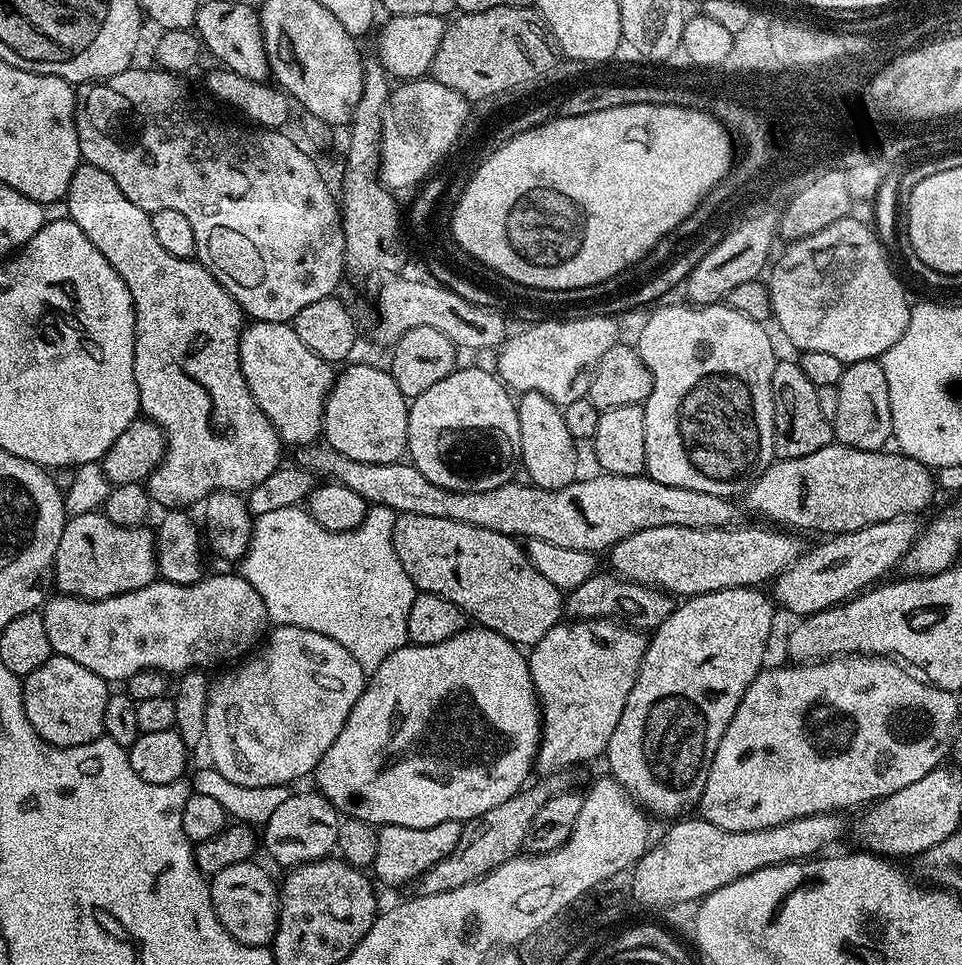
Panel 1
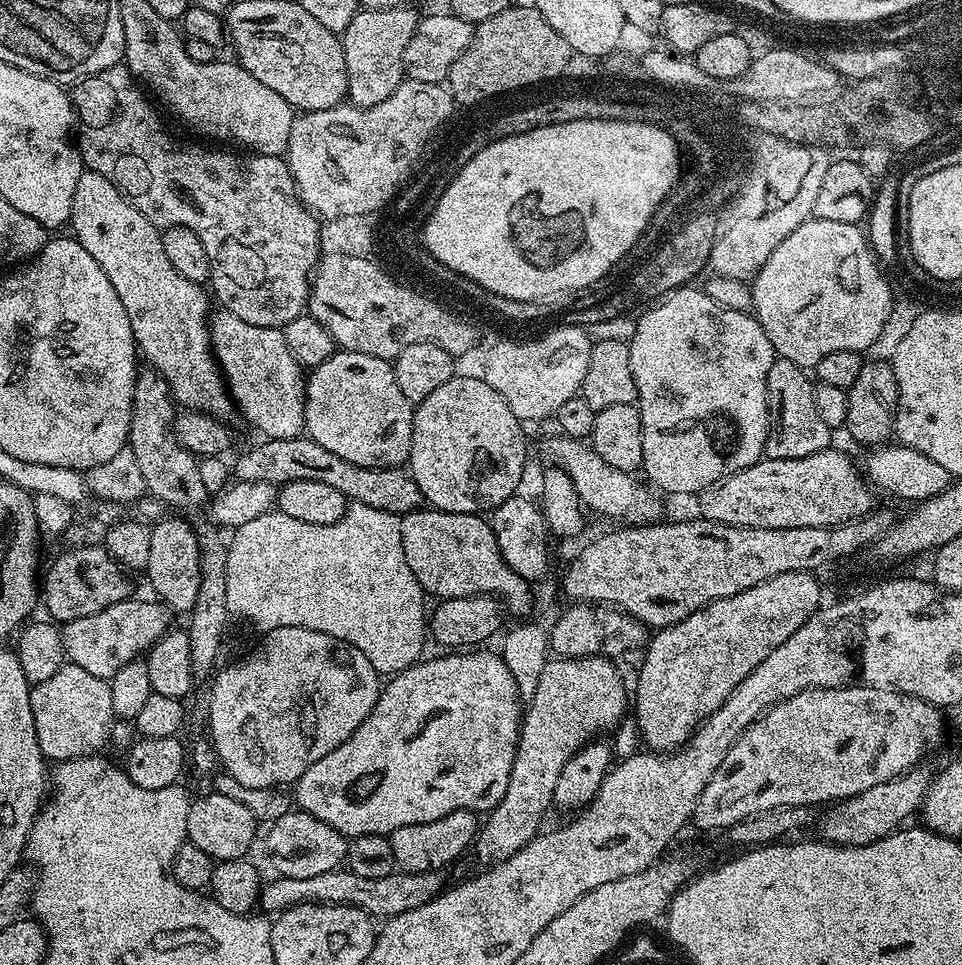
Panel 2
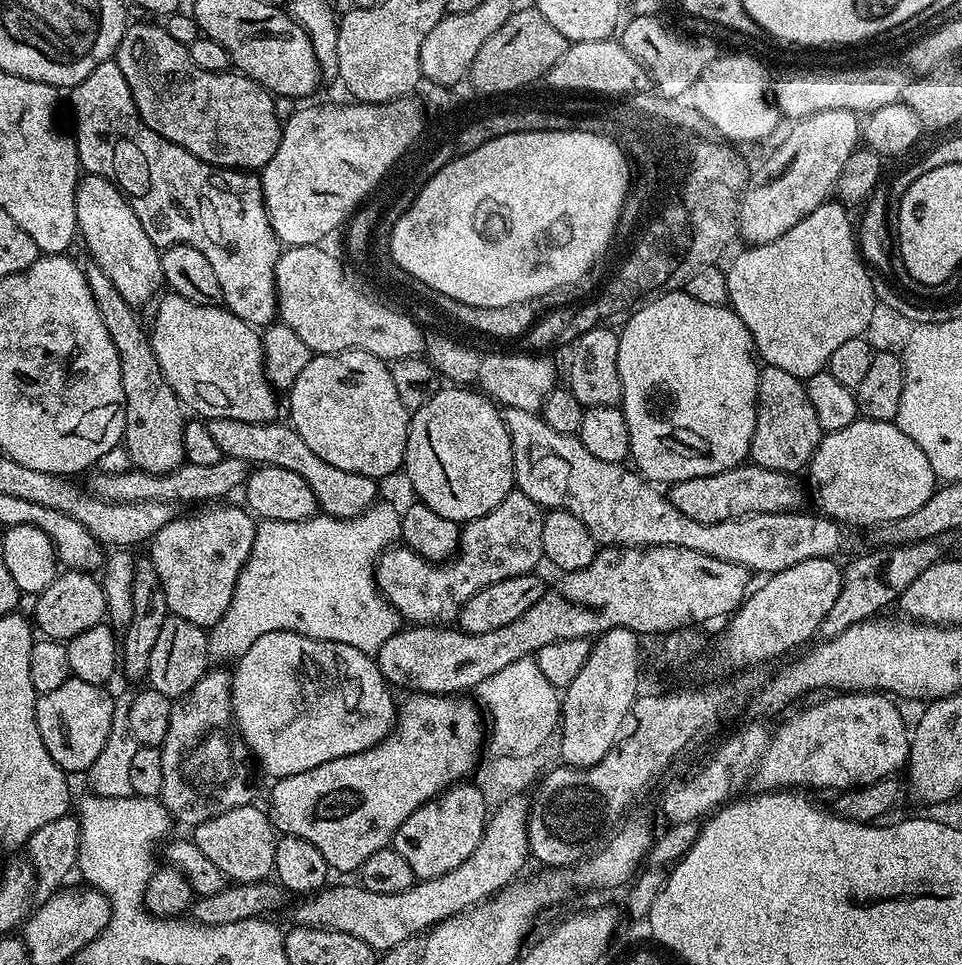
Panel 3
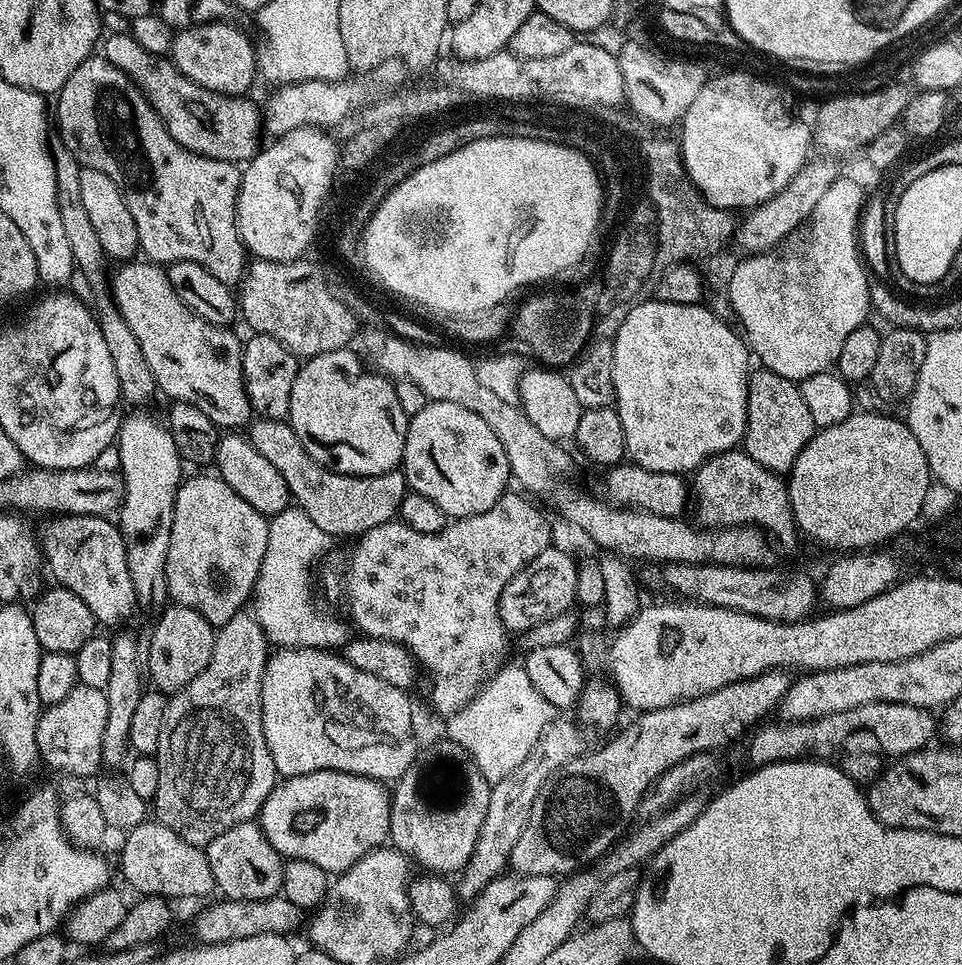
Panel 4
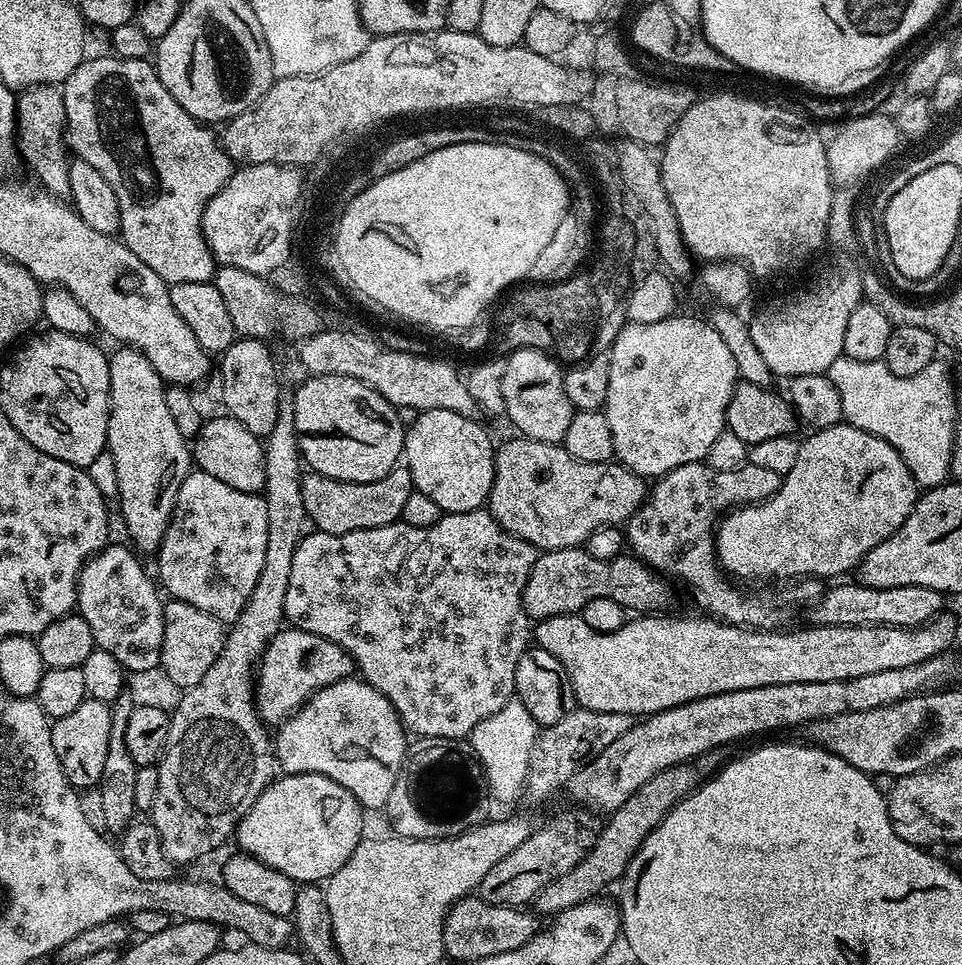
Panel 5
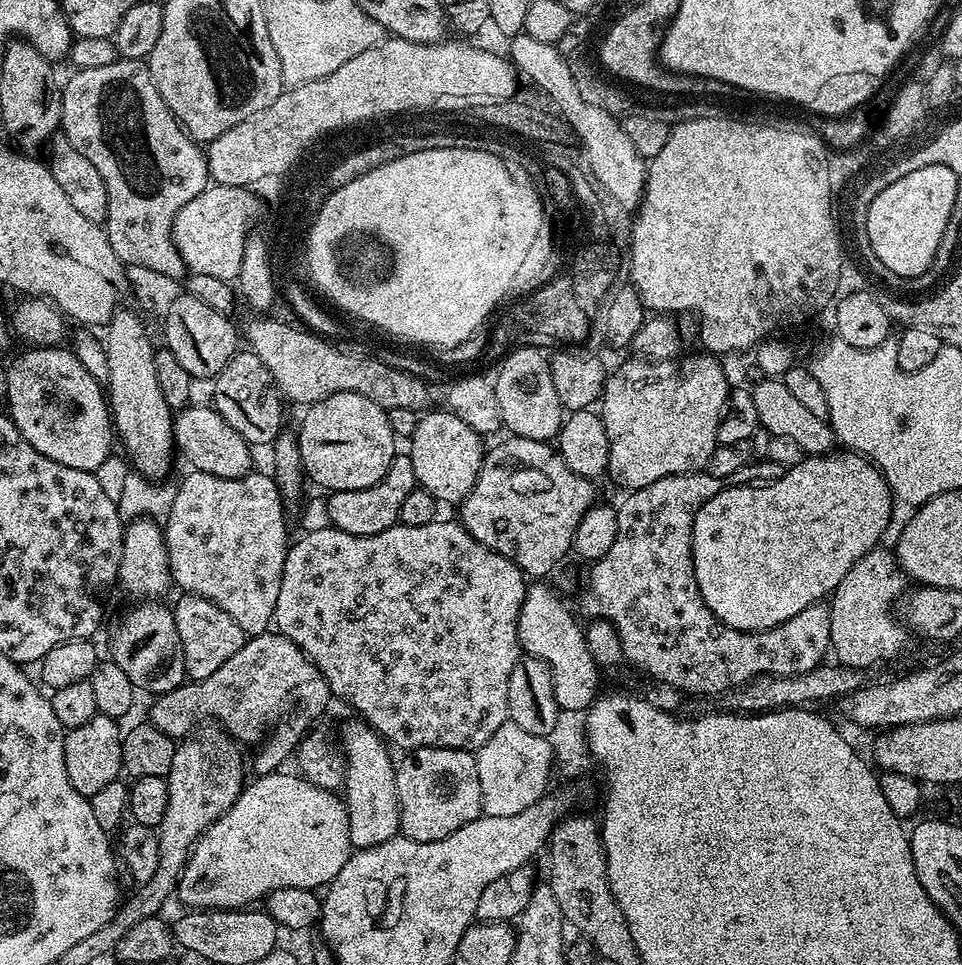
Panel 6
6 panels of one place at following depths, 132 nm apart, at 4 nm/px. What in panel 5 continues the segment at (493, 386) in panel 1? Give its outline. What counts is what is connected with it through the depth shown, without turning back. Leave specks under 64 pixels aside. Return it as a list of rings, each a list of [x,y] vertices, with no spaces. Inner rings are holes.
[[[430,410],[422,412],[418,422],[414,422],[414,426],[405,431],[402,460],[410,470],[413,489],[438,502],[441,513],[473,512],[476,508],[484,508],[488,503],[494,482],[496,454],[487,430],[478,421],[479,419],[470,416],[454,414],[454,410]]]

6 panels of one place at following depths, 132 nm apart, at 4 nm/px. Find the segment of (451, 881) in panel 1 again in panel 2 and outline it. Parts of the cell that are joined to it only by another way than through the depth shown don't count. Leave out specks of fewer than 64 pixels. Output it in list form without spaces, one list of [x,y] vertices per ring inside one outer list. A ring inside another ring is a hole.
[[[347,867],[335,868],[326,874],[314,874],[314,878],[290,878],[277,875],[260,889],[258,908],[261,913],[279,914],[287,908],[299,904],[318,904],[321,906],[335,906],[347,904],[349,908],[361,908],[373,918],[391,918],[402,914],[406,910],[414,910],[434,897],[440,895],[446,887],[445,873],[439,872],[406,872],[397,870],[386,878],[361,878],[360,875],[348,871]]]

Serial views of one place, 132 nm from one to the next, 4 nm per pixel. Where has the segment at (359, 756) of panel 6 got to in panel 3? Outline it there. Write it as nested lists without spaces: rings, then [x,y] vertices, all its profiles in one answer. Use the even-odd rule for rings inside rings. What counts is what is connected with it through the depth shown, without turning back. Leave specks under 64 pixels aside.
[[[271,632],[262,634],[255,642],[248,647],[246,654],[235,661],[236,672],[231,673],[232,678],[232,715],[234,723],[248,747],[249,753],[260,762],[263,770],[272,775],[273,779],[288,777],[290,774],[305,773],[306,770],[320,766],[323,762],[333,761],[334,758],[349,756],[360,753],[362,750],[370,750],[380,744],[388,733],[392,731],[398,720],[398,704],[392,701],[394,695],[384,675],[376,666],[375,659],[369,653],[362,650],[355,650],[354,646],[346,646],[342,642],[326,642],[315,640],[302,634],[293,632]]]

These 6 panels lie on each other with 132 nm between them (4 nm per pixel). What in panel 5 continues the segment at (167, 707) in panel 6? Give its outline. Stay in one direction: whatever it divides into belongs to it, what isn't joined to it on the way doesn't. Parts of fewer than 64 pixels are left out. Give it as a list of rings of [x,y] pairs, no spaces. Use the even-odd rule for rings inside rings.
[[[285,627],[266,646],[257,667],[254,677],[256,712],[265,725],[279,726],[289,716],[293,716],[318,690],[322,690],[339,680],[347,680],[355,672],[356,664],[350,658],[350,654],[346,654],[346,650],[342,650],[342,646],[338,646],[326,638],[318,638],[318,634],[310,634],[301,628]]]

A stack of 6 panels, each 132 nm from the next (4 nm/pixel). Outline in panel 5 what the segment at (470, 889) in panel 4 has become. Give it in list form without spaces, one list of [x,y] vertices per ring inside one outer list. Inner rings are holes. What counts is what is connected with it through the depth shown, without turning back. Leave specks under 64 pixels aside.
[[[576,707],[561,721],[541,729],[531,750],[529,771],[524,796],[532,802],[540,802],[554,792],[567,787],[570,778],[580,766],[588,764],[610,743],[620,738],[631,726],[637,724],[637,717],[628,714],[614,714],[608,711],[588,711]]]

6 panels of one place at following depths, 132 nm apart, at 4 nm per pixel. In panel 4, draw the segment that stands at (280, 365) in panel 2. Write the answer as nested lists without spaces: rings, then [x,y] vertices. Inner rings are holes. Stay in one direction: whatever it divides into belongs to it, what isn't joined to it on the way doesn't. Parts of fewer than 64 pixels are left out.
[[[124,262],[120,268],[111,273],[110,291],[116,301],[122,318],[126,318],[126,326],[134,330],[134,338],[138,338],[138,346],[142,346],[142,354],[146,354],[146,362],[150,366],[150,374],[154,374],[156,387],[161,393],[169,396],[169,401],[190,402],[210,418],[221,430],[240,430],[253,419],[252,403],[248,401],[244,375],[242,374],[242,340],[236,337],[231,327],[223,324],[206,322],[178,294],[174,294],[174,286],[170,286],[167,271],[159,264],[143,262]]]

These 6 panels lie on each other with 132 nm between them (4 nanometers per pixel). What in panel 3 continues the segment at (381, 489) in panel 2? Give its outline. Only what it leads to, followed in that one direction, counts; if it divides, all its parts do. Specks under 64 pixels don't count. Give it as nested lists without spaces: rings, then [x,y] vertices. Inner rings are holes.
[[[221,455],[214,466],[198,466],[197,464],[183,463],[173,472],[167,472],[161,476],[155,476],[149,472],[129,470],[124,473],[100,472],[92,480],[90,491],[93,496],[109,500],[115,504],[122,502],[146,502],[157,500],[167,504],[182,506],[184,502],[204,500],[200,502],[220,502],[225,499],[227,492],[243,489],[248,481],[250,466],[244,460],[233,456]]]

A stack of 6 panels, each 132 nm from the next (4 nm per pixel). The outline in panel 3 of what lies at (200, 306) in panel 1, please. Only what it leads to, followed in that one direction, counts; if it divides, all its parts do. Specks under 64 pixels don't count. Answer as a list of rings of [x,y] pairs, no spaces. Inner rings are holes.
[[[91,174],[81,179],[76,186],[76,226],[79,239],[81,241],[84,239],[84,244],[92,255],[91,261],[99,265],[106,276],[114,282],[114,286],[122,294],[122,298],[126,298],[126,302],[130,302],[133,306],[148,303],[151,305],[161,295],[165,287],[160,265],[161,249],[150,242],[146,230],[142,230],[142,222],[138,222],[138,214],[134,214],[127,196],[115,184],[111,184],[106,178]]]

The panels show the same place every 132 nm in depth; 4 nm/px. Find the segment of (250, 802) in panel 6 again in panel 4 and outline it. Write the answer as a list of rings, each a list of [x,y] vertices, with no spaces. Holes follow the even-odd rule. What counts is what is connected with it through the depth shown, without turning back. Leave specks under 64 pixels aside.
[[[327,768],[281,779],[261,806],[258,823],[266,838],[270,838],[270,846],[274,846],[281,856],[288,860],[305,860],[324,872],[339,874],[351,870],[362,857],[389,839],[391,814],[392,798],[381,781]]]

